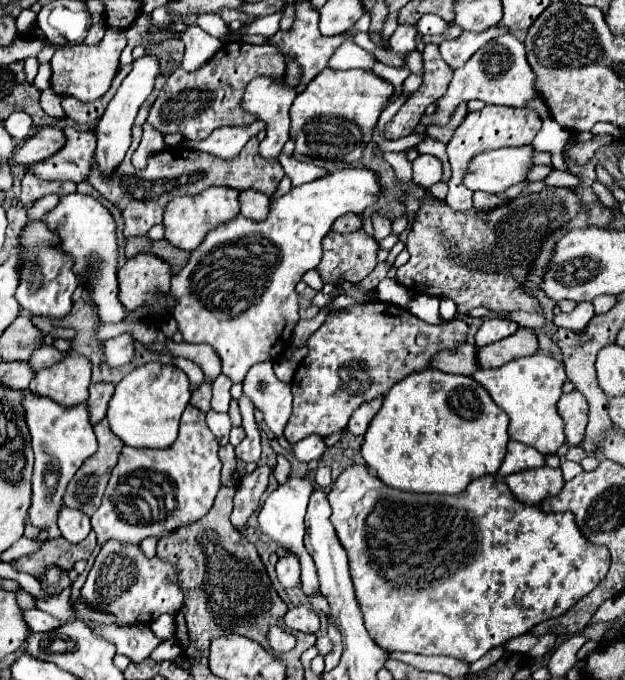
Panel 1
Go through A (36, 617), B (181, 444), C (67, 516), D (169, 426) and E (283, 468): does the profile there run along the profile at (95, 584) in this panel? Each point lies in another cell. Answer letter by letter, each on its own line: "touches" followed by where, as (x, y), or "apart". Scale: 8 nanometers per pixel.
A: apart
B: touches (119, 543)
C: apart
D: apart
E: apart

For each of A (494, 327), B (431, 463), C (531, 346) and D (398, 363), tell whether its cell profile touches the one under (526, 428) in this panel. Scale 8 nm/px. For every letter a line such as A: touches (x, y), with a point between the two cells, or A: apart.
A: apart
B: touches (495, 403)
C: touches (509, 361)
D: apart

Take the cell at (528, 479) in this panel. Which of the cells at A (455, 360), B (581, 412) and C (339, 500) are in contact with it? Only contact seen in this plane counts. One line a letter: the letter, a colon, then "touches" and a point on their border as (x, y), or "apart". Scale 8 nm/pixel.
A: apart
B: apart
C: touches (515, 496)

